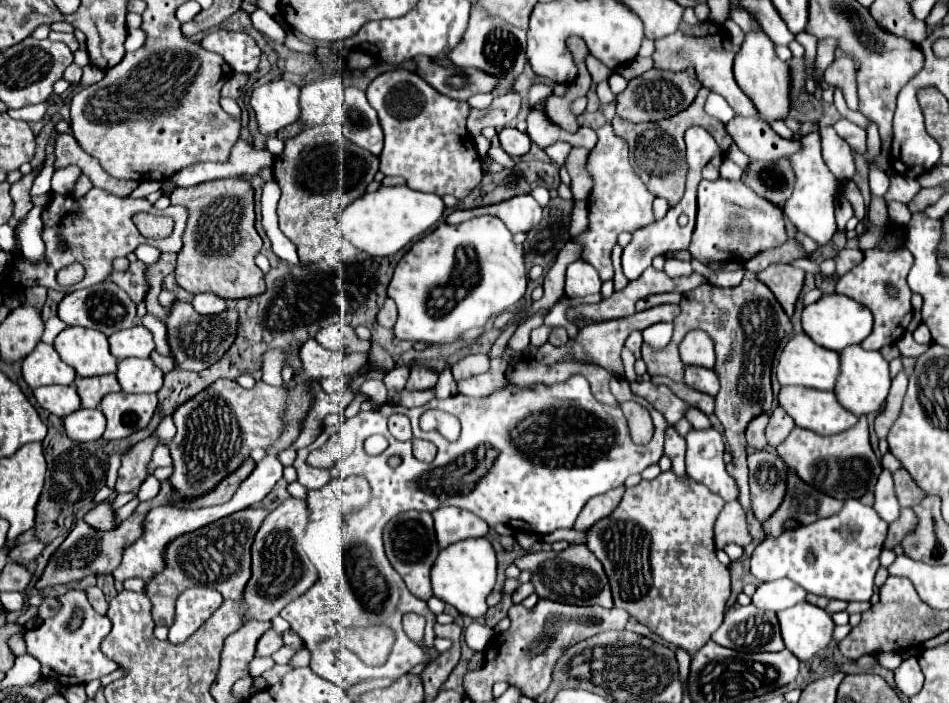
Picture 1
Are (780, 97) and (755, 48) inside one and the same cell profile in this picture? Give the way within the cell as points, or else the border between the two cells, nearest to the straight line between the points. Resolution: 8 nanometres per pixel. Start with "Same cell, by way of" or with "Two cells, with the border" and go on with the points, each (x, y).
Same cell, by way of (761, 65)

